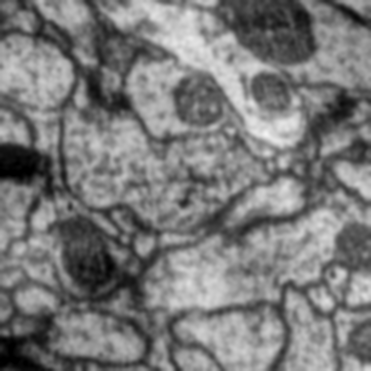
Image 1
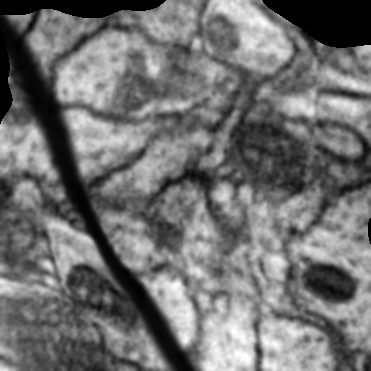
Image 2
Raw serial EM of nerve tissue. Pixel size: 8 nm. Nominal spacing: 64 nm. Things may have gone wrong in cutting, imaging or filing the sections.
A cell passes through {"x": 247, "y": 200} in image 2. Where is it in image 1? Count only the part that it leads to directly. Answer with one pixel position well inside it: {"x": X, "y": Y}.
{"x": 102, "y": 221}

